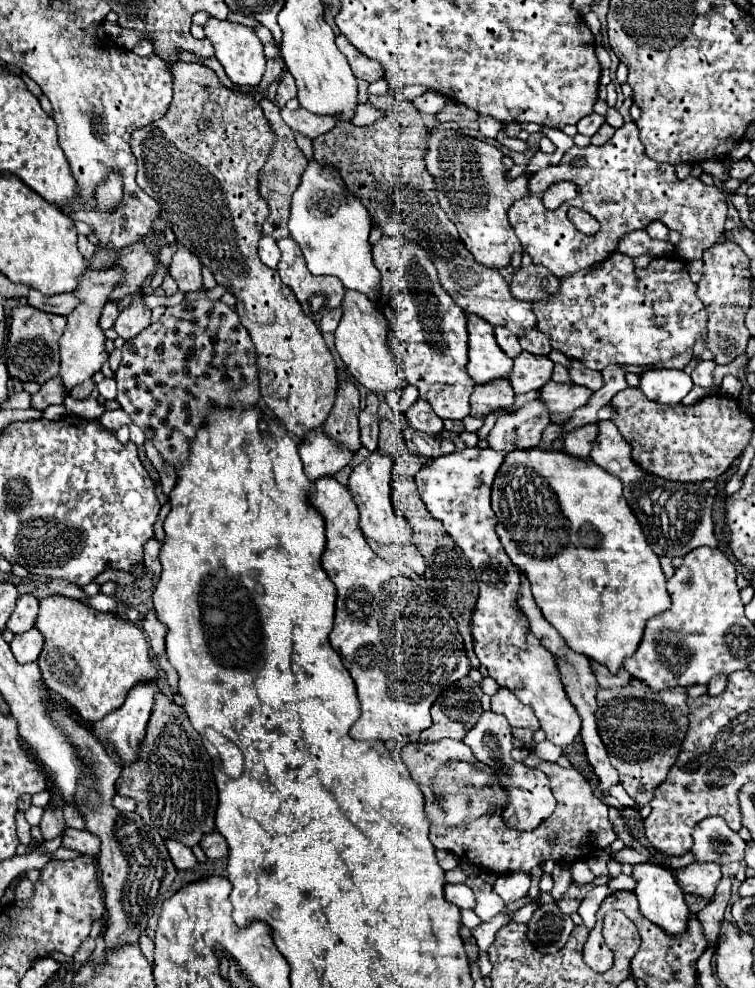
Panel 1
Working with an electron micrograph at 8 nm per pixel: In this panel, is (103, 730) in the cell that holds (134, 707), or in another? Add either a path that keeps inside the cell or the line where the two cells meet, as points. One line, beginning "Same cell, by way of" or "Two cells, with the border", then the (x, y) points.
Same cell, by way of (120, 713)

